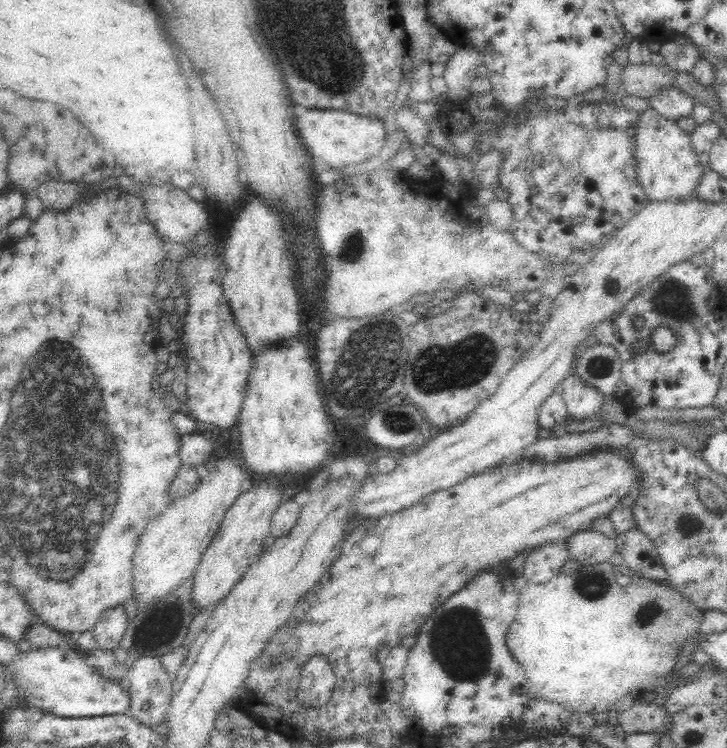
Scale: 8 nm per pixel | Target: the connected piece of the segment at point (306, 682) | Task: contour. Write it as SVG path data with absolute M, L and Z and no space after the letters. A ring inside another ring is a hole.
M314 656L301 672L297 700L304 708L321 707L332 699L336 688L336 678L324 656Z

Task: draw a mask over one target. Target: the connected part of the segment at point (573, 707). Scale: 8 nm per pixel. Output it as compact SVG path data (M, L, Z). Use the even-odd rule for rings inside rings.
M620 561L600 564L580 562L560 572L558 576L546 582L534 584L532 581L523 581L519 584L518 610L514 622L510 623L510 628L507 629L505 642L508 648L510 648L512 656L514 656L514 661L524 671L527 696L530 699L552 701L558 705L566 704L566 706L570 706L570 711L579 724L605 725L605 720L608 716L612 716L620 706L632 700L636 694L659 687L677 674L682 673L683 671L677 663L678 656L689 639L698 635L699 627L703 622L704 612L696 609L676 588L673 588L671 585L664 585L664 583L658 581L643 579L636 575L634 571L630 571L628 566Z

